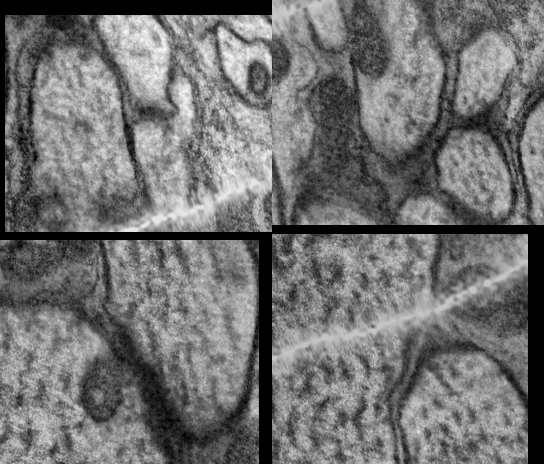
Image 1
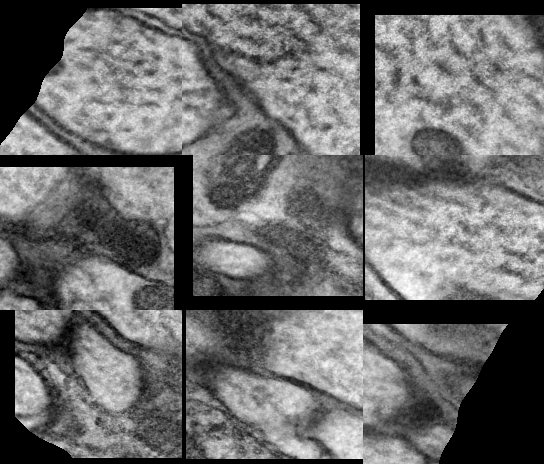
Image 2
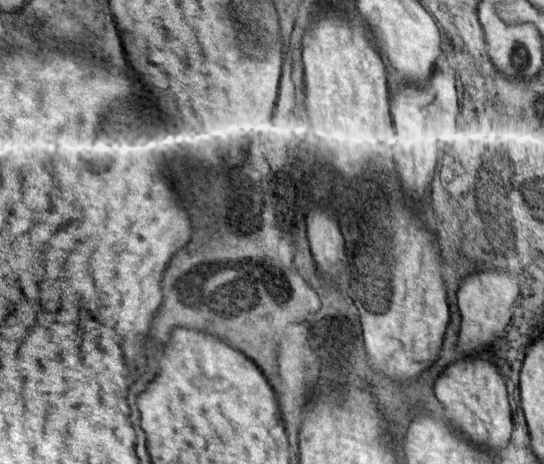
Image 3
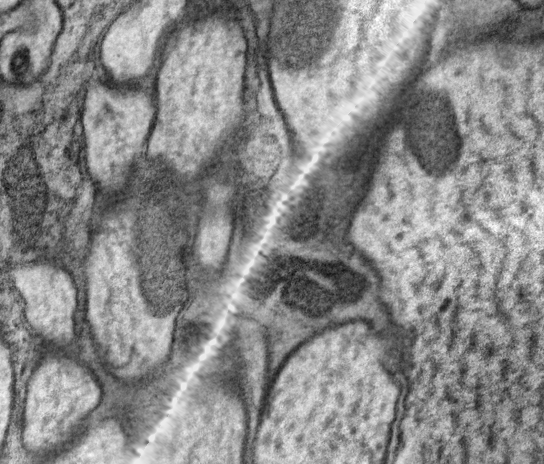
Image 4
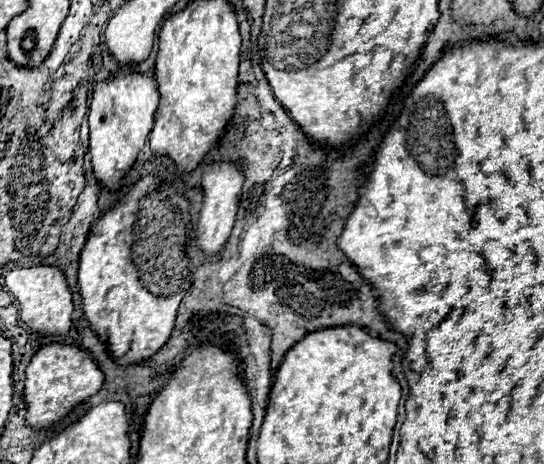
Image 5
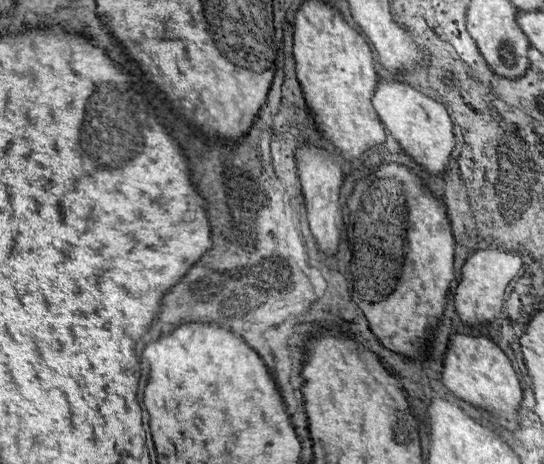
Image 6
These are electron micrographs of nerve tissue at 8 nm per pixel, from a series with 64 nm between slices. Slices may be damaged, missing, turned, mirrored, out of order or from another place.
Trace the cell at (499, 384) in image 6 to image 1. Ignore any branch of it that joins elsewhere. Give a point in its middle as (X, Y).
(471, 169)

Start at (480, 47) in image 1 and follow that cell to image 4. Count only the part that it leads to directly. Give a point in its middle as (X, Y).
(50, 293)

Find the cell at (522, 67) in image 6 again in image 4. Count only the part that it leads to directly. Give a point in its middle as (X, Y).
(23, 55)

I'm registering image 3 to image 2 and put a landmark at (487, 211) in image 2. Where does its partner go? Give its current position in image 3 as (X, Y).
(158, 58)

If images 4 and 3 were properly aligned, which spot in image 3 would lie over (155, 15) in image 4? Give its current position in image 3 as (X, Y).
(386, 8)

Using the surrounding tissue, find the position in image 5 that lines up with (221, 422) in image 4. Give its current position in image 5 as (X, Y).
(223, 420)

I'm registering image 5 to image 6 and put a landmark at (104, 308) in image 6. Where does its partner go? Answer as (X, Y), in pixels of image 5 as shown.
(442, 304)

